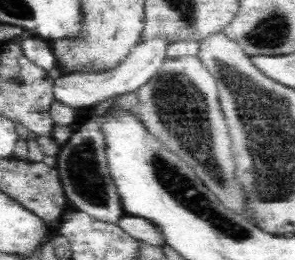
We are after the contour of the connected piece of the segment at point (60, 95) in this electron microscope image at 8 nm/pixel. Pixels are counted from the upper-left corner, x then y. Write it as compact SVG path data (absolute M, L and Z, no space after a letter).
M152 36L141 39L130 53L114 67L113 70L92 75L61 75L55 74L52 84L52 95L55 101L72 109L96 107L102 101L124 95L142 87L162 67L168 56L168 45L172 41L166 36Z

